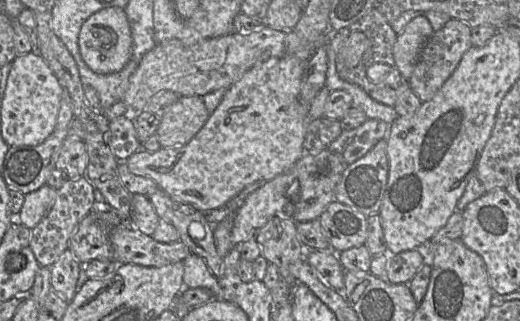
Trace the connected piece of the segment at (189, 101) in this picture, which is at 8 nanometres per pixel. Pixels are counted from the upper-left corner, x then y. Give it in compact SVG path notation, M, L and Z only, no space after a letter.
M202 96L181 97L163 115L155 136L162 148L184 146L201 130L210 114Z

